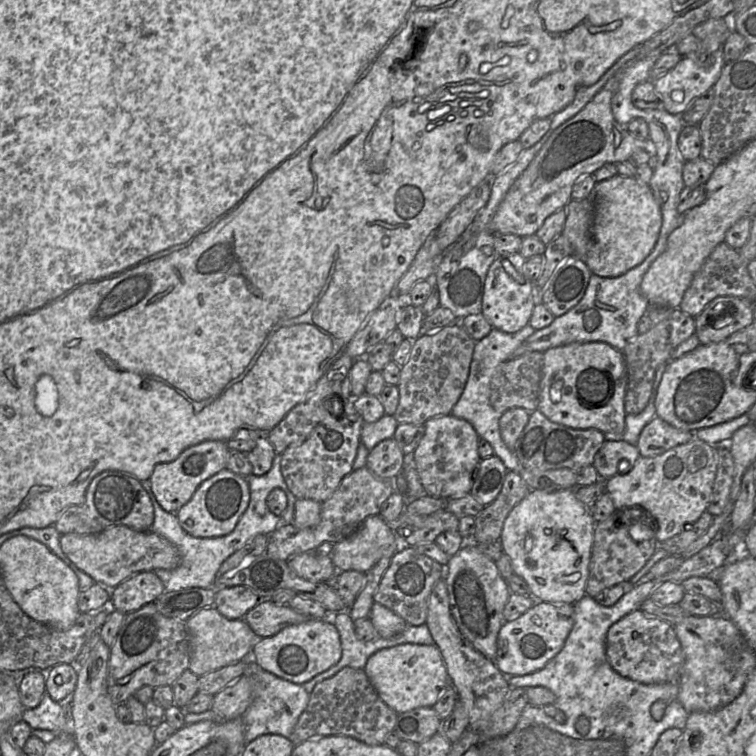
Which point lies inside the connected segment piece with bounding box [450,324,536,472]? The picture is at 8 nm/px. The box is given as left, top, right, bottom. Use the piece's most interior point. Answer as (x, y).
(474, 406)

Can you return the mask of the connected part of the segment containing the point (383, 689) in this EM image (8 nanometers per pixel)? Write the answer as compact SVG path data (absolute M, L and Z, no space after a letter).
M405 643L381 649L369 657L364 671L379 697L397 714L433 707L451 684L441 651L435 644Z

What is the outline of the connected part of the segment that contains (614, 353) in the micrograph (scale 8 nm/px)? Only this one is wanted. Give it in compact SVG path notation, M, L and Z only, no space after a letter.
M574 342L553 347L544 353L541 380L540 410L550 421L573 429L597 429L607 438L620 436L625 429L625 395L627 391L626 362L622 351L605 342Z

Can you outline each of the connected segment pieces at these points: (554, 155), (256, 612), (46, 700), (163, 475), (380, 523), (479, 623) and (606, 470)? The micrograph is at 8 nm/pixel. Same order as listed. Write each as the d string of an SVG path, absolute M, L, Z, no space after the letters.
M617 73L594 95L575 116L556 128L527 168L514 181L499 204L491 222L494 234L514 234L523 238L535 234L545 219L572 199L574 183L593 173L605 163L630 160L634 152L647 149L655 155L648 140L632 136L626 126L618 123L611 109L613 94L618 88Z
M261 599L255 607L246 613L244 620L259 638L263 638L273 636L287 626L305 622L310 618L313 617L307 616L289 605L280 605L270 599Z
M47 692L34 709L25 709L22 719L34 730L50 730L55 734L73 736L73 722L70 717L70 699L56 702Z
M207 440L188 447L173 461L156 464L149 481L159 505L167 512L176 513L203 481L226 468L228 449L226 441Z
M377 514L367 517L354 533L335 543L330 557L339 571L366 573L383 556L393 556L398 549L398 536Z
M467 541L446 565L450 609L457 626L476 650L494 662L498 634L505 622L504 608L511 594L495 562L478 550L476 542Z
M606 439L596 453L593 465L600 479L608 480L618 474L618 465L622 460L628 460L633 466L640 456L636 445L622 439Z

